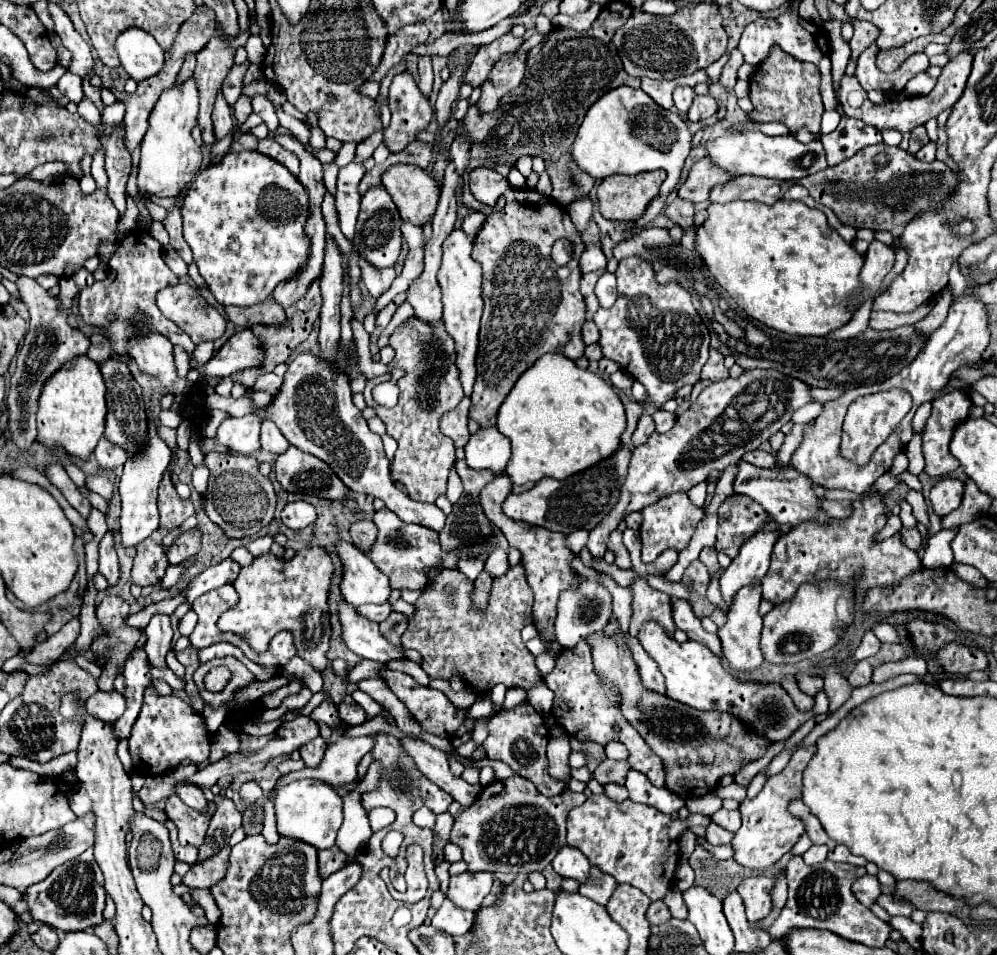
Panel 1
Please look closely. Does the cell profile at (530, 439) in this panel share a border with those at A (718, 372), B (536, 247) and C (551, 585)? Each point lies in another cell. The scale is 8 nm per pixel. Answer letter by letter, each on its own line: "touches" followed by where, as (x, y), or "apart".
A: apart
B: touches (525, 371)
C: touches (508, 478)

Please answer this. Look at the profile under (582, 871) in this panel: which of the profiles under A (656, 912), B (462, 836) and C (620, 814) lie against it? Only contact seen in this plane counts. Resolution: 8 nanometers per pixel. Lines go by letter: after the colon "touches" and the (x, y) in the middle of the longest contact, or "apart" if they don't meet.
A: apart
B: touches (556, 853)
C: touches (581, 852)

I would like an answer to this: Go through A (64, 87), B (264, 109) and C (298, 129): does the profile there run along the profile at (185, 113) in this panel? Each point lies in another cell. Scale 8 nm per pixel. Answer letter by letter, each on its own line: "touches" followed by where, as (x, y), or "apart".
A: apart
B: apart
C: apart

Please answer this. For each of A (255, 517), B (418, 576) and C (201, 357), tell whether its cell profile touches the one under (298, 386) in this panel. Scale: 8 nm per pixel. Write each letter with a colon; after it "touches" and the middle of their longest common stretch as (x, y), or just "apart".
A: apart
B: touches (411, 522)
C: apart

